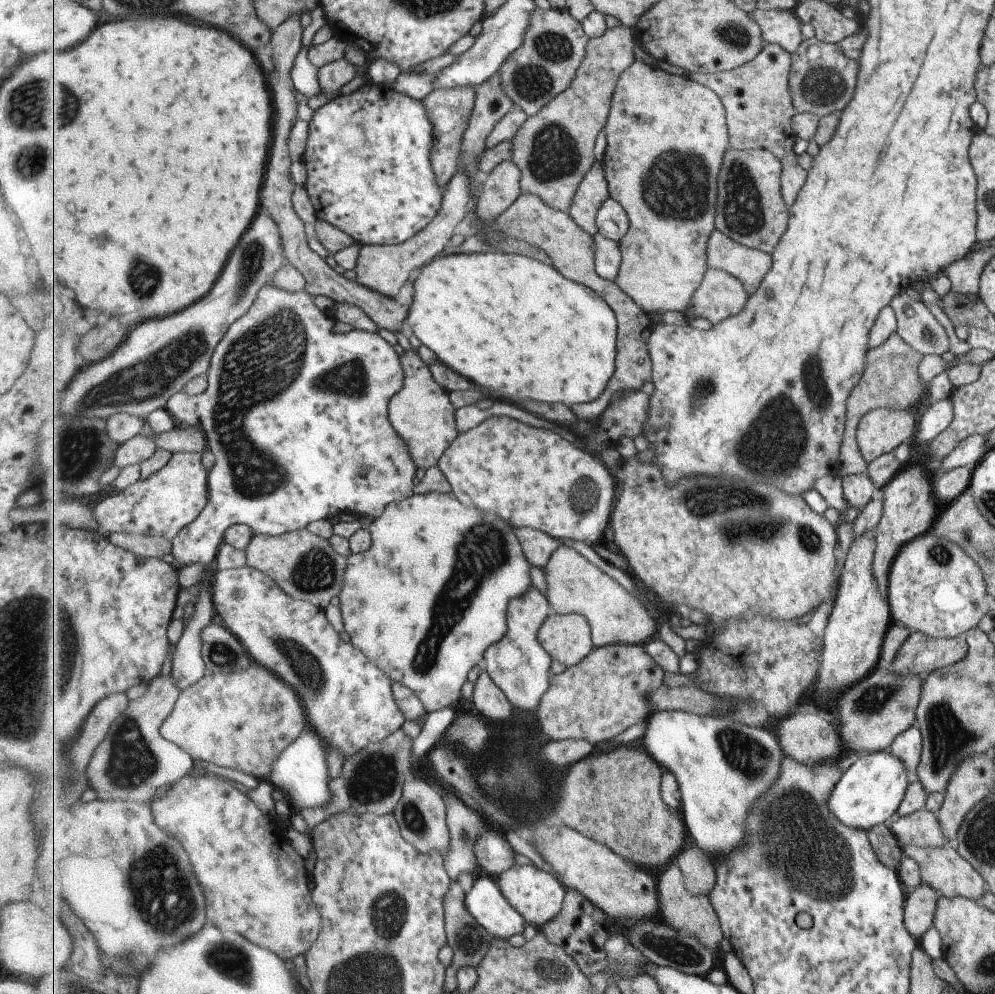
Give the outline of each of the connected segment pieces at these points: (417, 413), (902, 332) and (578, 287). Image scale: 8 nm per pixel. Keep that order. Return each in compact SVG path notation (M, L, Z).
M415 350L405 351L402 363L406 370L406 386L390 402L390 419L410 446L412 457L418 467L427 469L430 466L438 466L446 450L460 435L456 421L458 409L450 399L450 391L435 380L430 365L419 353Z
M899 292L888 304L896 318L896 333L921 355L937 355L948 351L948 338L941 323L918 299Z
M496 251L465 253L447 257L439 256L431 264L422 268L413 286L415 294L407 319L412 332L422 343L432 348L439 360L447 366L466 376L470 381L483 386L483 388L491 388L491 390L499 392L503 400L531 399L537 402L551 402L551 404L561 402L561 404L571 408L597 400L606 392L606 389L610 386L610 380L614 378L618 364L618 316L614 308L611 308L611 305L607 304L607 301L599 296L595 289L563 276L563 273L559 272L559 269L556 269L551 263L541 262L515 253Z

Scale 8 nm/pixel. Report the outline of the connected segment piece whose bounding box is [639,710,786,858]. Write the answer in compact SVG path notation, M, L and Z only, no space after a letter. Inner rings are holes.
M654 710L647 722L647 730L639 745L654 756L664 770L676 776L682 789L683 819L694 838L693 844L717 858L730 855L737 847L741 848L747 824L751 825L751 820L747 822L747 816L752 813L760 796L777 782L783 757L786 757L775 732L772 728L750 727L733 716L700 715L685 711Z

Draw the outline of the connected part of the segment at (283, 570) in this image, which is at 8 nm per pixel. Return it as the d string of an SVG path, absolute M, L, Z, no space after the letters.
M301 529L282 534L281 536L254 535L245 551L249 567L259 569L261 572L273 577L273 580L276 580L282 589L294 599L307 601L324 609L331 604L331 600L333 600L335 596L339 597L340 592L343 590L348 557L341 556L333 548L330 539L311 534L309 530Z

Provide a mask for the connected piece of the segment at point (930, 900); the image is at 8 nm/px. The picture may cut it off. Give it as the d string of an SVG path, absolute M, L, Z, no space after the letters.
M919 883L909 892L905 892L903 903L903 924L907 932L919 941L920 936L932 926L937 895L925 883Z

